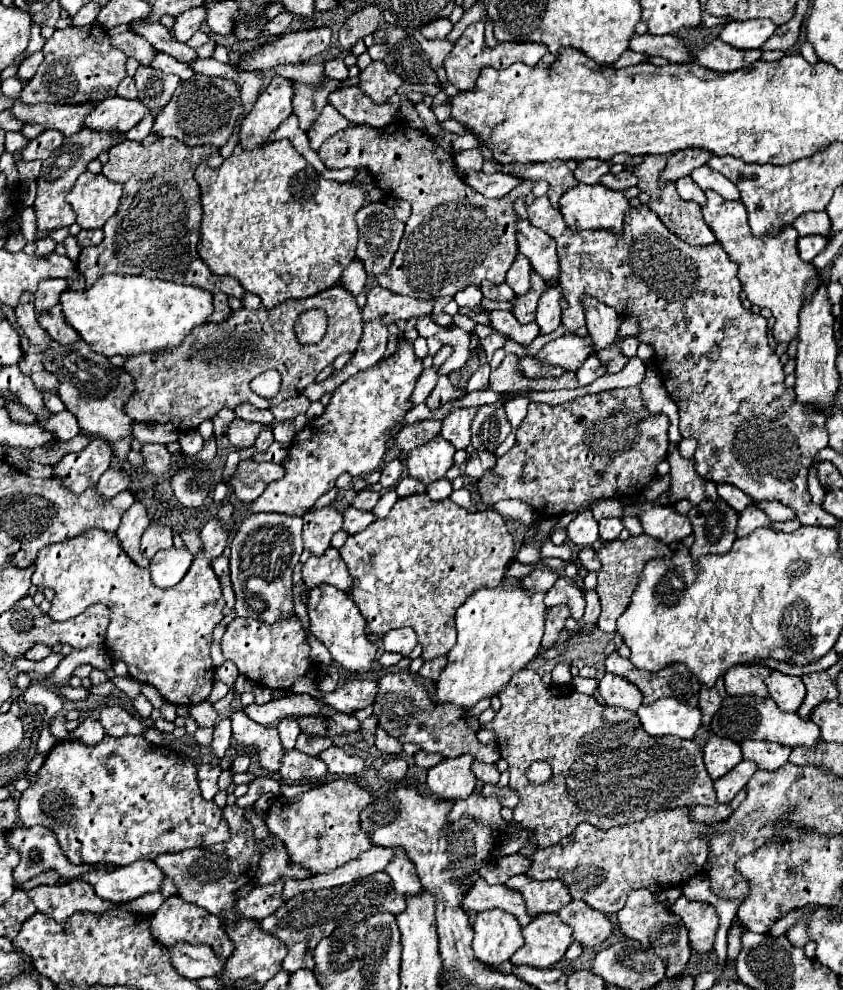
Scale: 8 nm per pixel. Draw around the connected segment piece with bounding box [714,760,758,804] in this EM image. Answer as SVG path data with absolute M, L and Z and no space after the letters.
M742 760L736 768L732 768L726 776L714 780L714 788L716 788L716 796L718 796L718 802L726 804L730 802L744 786L746 782L750 780L750 776L758 770L758 766L750 760Z

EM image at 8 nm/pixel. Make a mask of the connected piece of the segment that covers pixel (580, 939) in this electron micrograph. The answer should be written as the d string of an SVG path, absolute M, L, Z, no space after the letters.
M572 900L566 908L558 912L562 914L562 922L566 922L574 934L574 942L578 942L584 950L592 946L600 946L610 934L612 924L604 912L592 910L588 904L582 904L582 900Z

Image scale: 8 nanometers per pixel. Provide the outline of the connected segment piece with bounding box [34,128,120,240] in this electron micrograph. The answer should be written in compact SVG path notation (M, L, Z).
M82 128L80 132L68 136L64 140L64 144L54 150L50 154L50 158L44 160L42 164L42 172L38 176L38 196L34 202L34 212L36 212L36 240L40 240L40 234L58 230L62 226L72 226L76 222L76 214L70 208L70 204L64 202L66 194L70 192L70 188L74 186L76 178L86 170L88 162L92 162L102 150L108 150L114 140L120 138L118 134L110 134L110 136L102 136L102 132L90 132L86 128Z

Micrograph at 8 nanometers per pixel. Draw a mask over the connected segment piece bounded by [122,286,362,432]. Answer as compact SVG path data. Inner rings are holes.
M334 286L306 300L286 300L286 304L278 304L274 312L266 312L262 306L256 310L234 310L220 324L208 322L194 328L178 346L164 348L162 352L128 356L122 368L134 378L136 390L126 402L126 414L138 422L172 424L178 432L188 432L196 430L218 410L234 410L242 402L250 402L256 408L272 408L286 398L302 394L302 390L312 384L316 376L338 358L338 354L346 350L354 352L360 336L362 316L356 298L342 286ZM310 308L324 310L330 326L320 344L302 346L294 336L294 322L300 312ZM270 368L280 372L282 388L274 398L262 398L250 390L250 382Z

